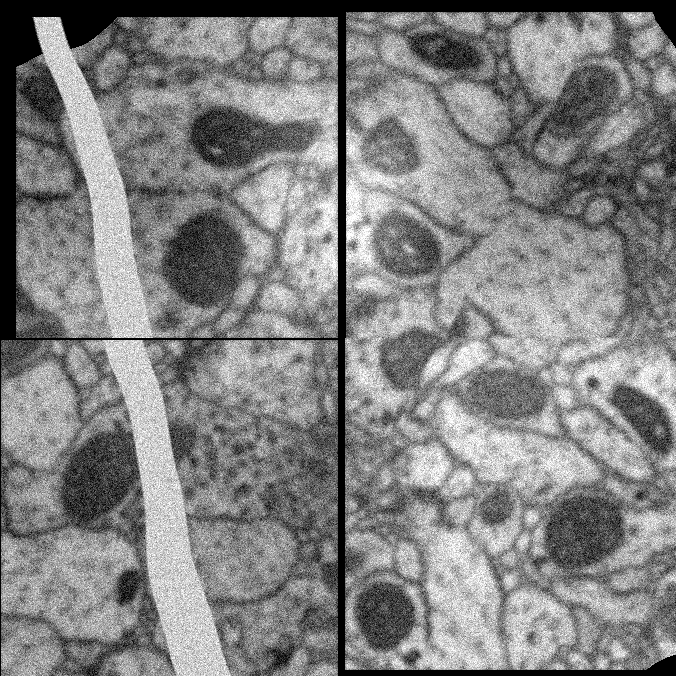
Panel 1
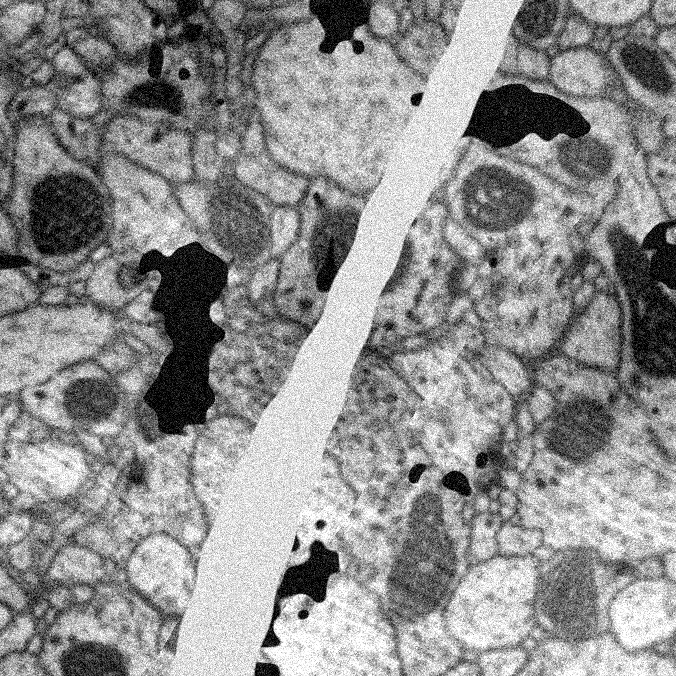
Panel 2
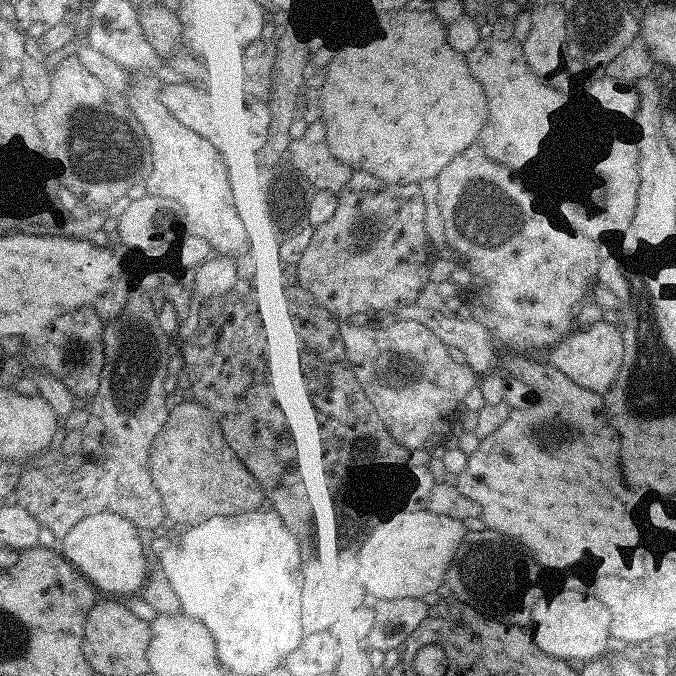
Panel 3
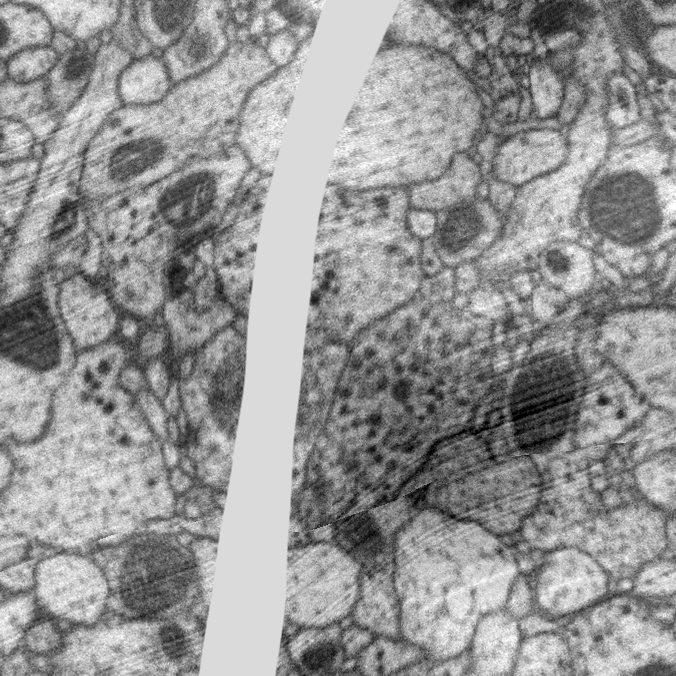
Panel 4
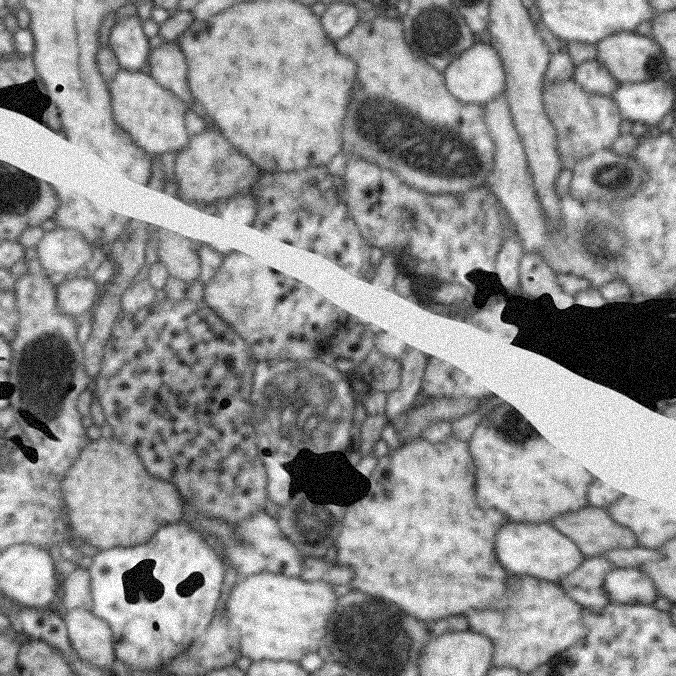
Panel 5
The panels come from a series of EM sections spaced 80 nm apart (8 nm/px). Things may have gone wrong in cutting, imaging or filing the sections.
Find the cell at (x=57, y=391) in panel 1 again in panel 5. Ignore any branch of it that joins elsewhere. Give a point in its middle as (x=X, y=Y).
(x=280, y=620)

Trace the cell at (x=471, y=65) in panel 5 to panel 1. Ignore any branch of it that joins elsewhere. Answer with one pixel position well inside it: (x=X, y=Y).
(x=479, y=112)

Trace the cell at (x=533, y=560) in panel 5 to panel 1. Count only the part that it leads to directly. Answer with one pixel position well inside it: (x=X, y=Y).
(x=38, y=170)

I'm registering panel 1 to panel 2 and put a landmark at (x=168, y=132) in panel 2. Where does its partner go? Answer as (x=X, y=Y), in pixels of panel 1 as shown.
(x=608, y=416)

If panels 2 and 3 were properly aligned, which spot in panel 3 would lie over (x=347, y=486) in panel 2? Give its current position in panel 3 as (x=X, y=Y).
(x=237, y=455)

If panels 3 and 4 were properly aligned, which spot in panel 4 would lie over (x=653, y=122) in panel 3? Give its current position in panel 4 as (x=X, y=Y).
(x=92, y=96)

